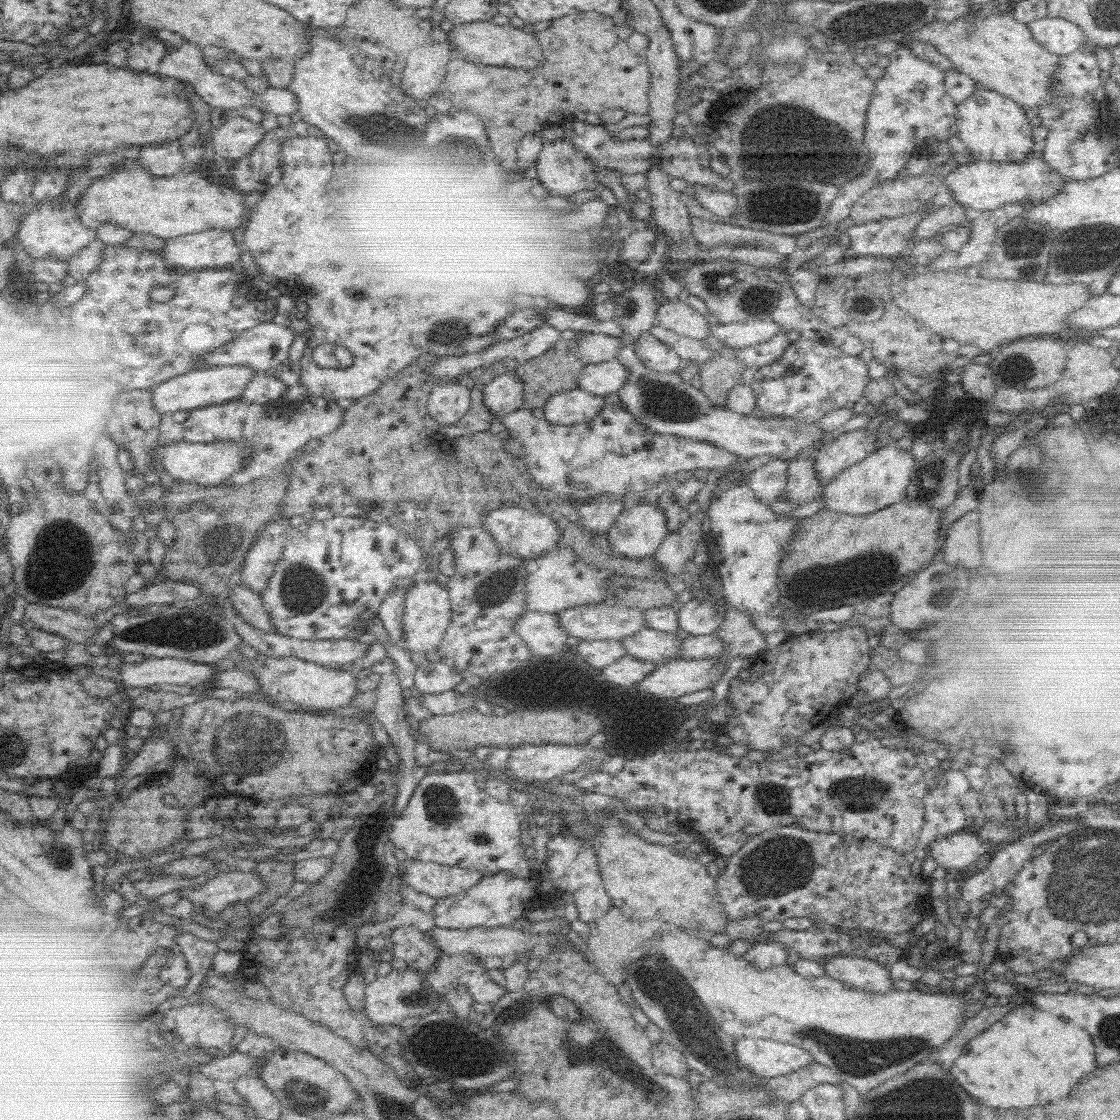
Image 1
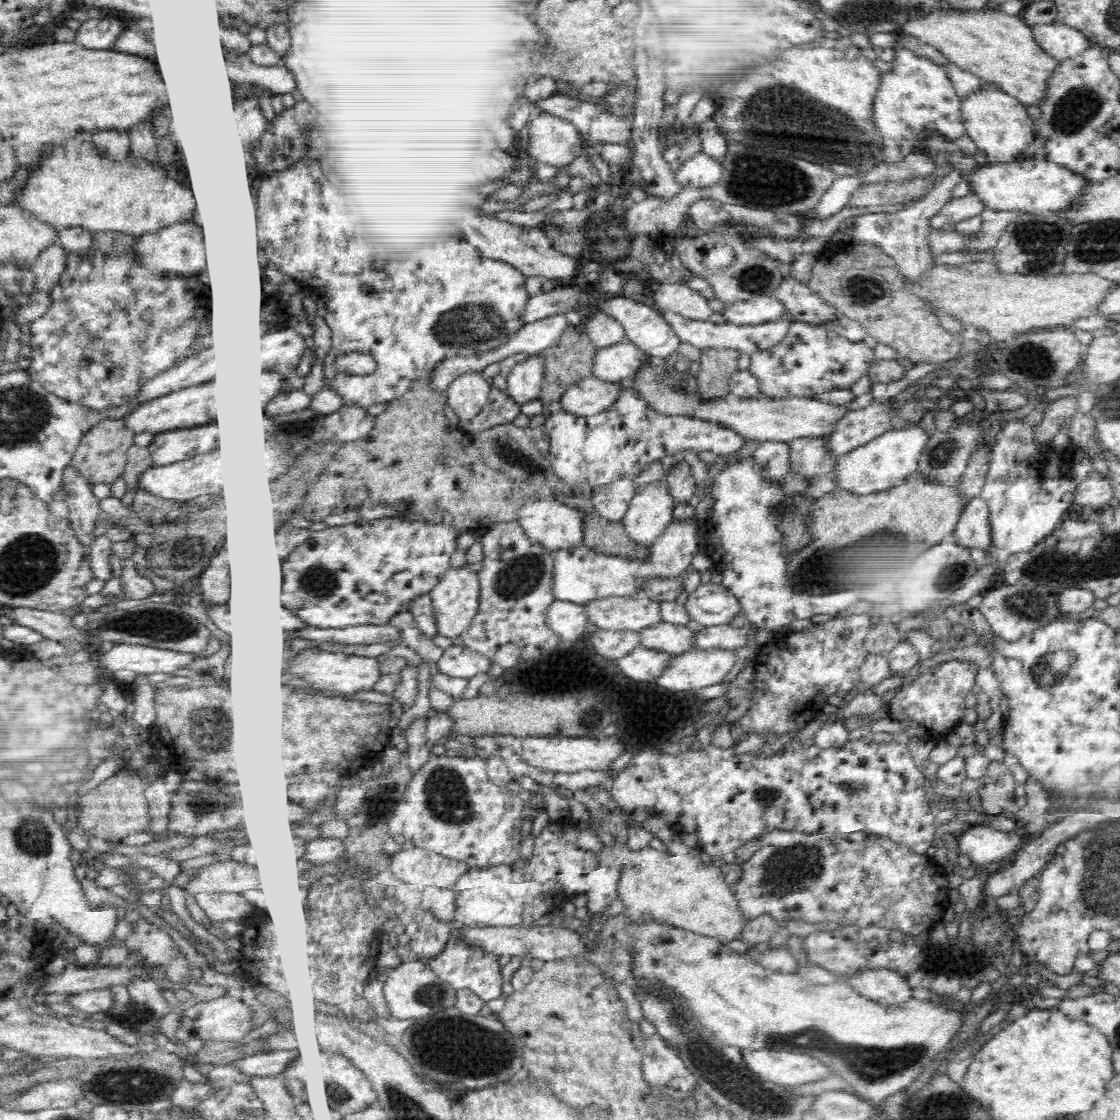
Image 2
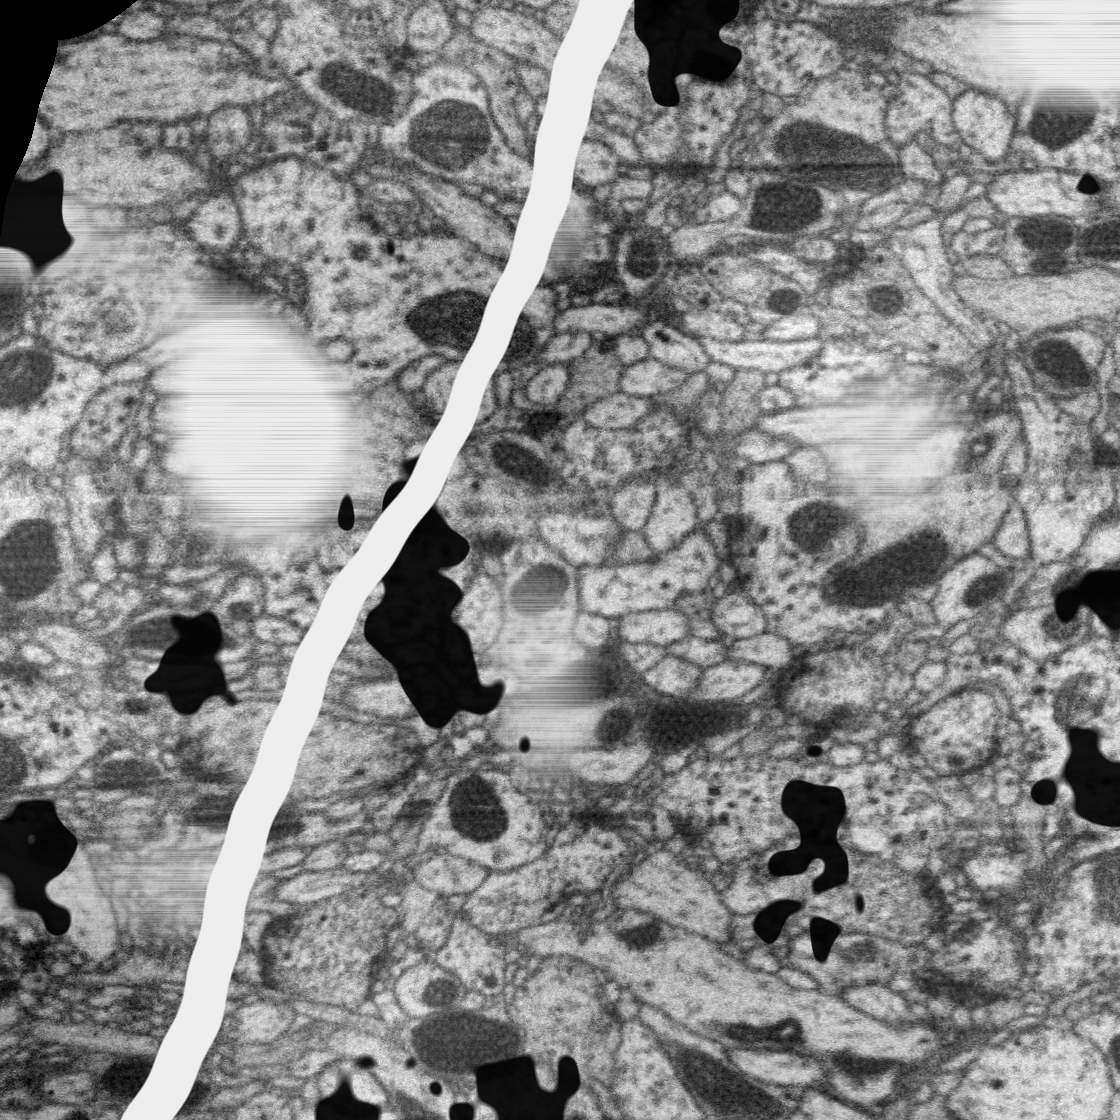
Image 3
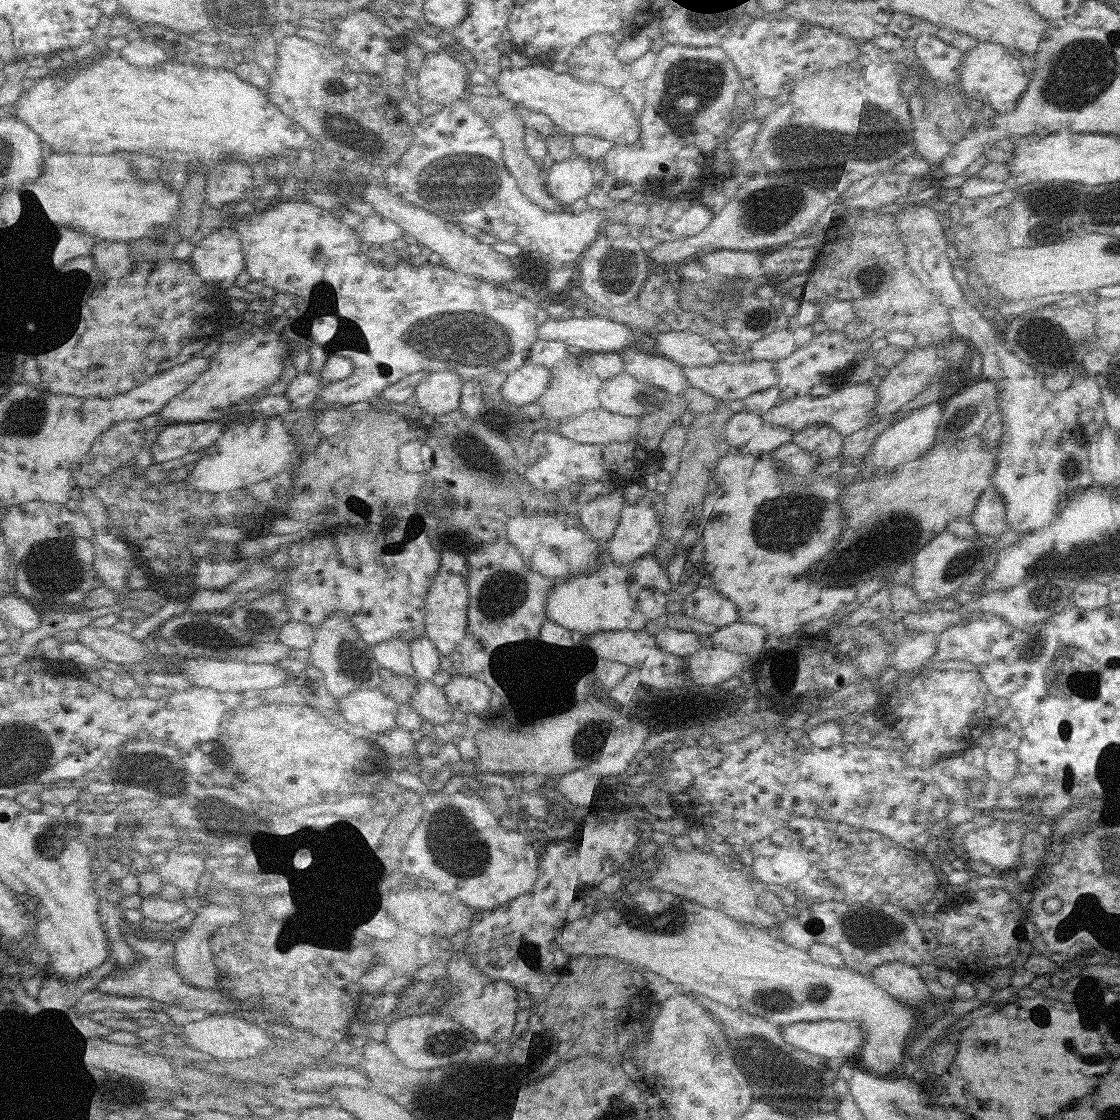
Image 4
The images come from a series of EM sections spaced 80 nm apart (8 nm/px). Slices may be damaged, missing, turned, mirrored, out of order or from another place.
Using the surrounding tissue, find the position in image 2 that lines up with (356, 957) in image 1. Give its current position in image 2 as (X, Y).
(374, 951)

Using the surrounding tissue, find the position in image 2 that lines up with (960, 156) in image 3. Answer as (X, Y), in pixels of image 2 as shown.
(963, 145)

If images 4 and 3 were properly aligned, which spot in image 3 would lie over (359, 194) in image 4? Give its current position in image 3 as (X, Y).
(357, 146)

